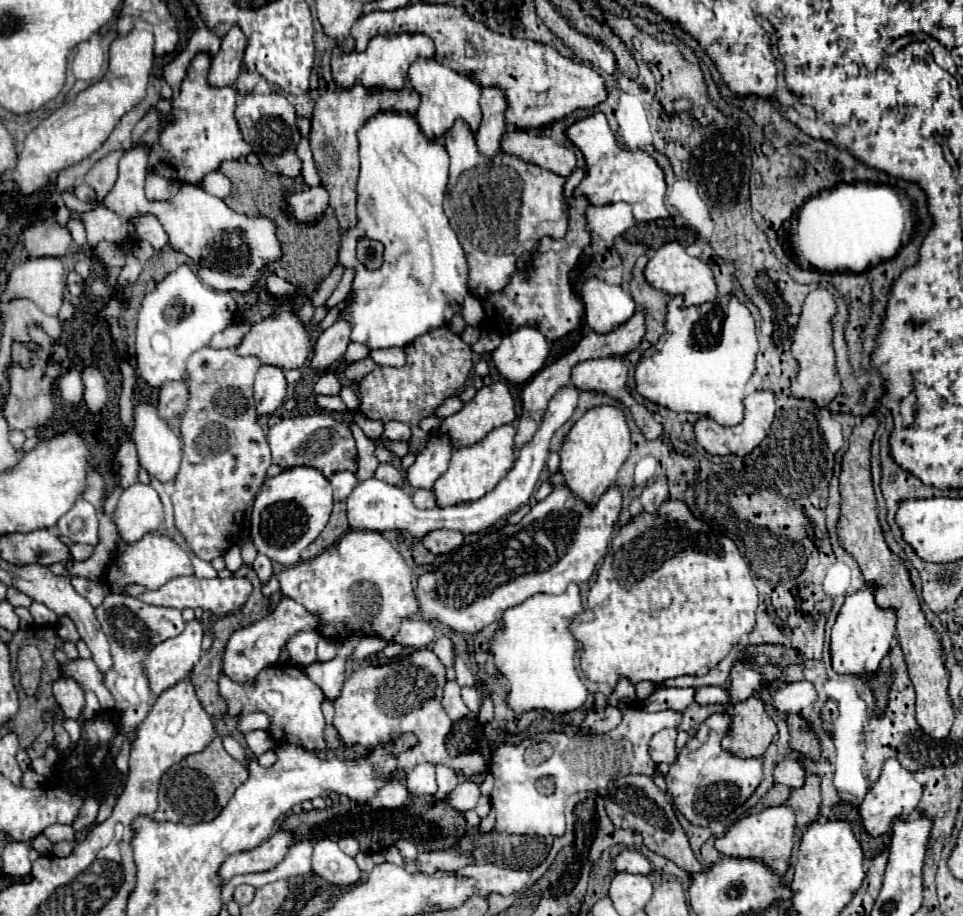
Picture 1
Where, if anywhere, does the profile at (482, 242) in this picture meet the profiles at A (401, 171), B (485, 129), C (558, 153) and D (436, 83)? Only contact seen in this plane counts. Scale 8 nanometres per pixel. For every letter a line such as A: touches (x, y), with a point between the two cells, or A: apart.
A: touches (450, 221)
B: touches (479, 151)
C: touches (532, 163)
D: touches (453, 124)

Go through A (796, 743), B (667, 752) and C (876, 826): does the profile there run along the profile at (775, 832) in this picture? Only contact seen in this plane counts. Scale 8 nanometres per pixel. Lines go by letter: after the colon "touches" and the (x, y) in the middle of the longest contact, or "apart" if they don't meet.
A: apart
B: apart
C: apart

